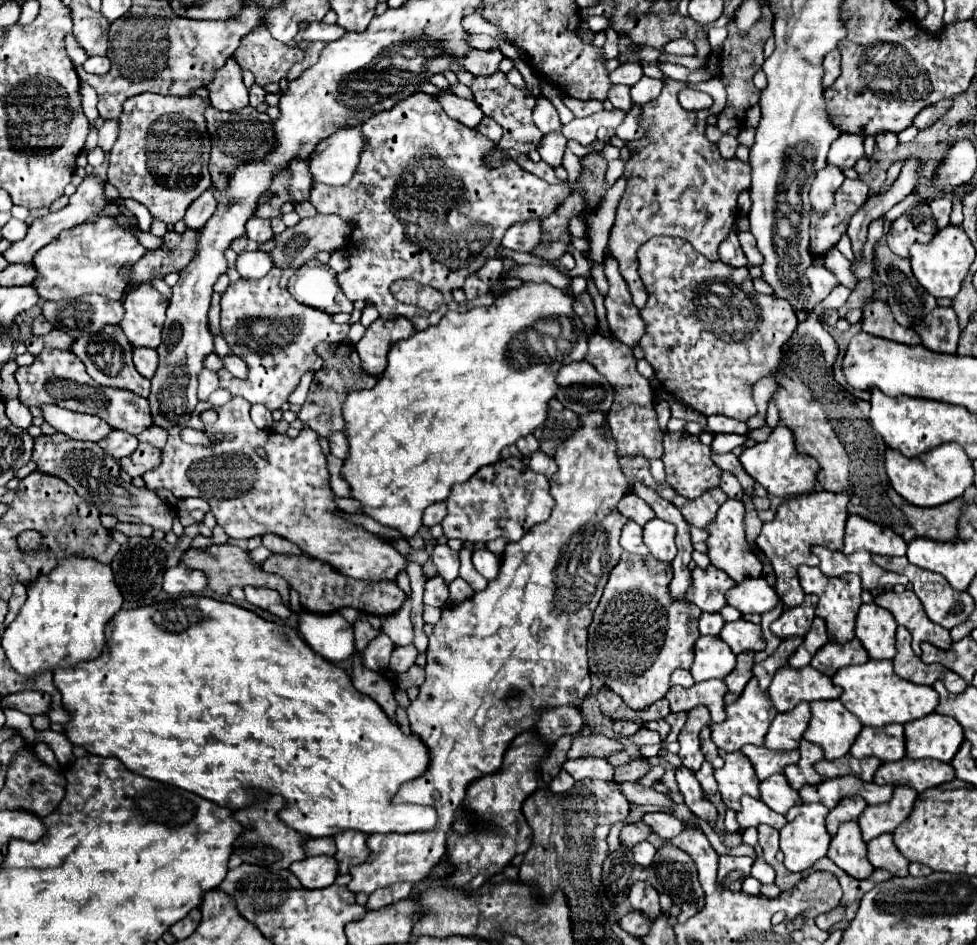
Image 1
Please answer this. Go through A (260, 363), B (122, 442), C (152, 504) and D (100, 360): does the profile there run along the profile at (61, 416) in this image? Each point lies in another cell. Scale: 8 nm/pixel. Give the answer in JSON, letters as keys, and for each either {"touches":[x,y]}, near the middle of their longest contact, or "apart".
{"A":"apart","B":{"touches":[105,435]},"C":{"touches":[73,437]},"D":"apart"}

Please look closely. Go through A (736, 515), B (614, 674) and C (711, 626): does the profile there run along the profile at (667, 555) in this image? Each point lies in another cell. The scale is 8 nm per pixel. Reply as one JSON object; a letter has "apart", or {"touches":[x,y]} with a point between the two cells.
{"A":"apart","B":{"touches":[659,559]},"C":"apart"}

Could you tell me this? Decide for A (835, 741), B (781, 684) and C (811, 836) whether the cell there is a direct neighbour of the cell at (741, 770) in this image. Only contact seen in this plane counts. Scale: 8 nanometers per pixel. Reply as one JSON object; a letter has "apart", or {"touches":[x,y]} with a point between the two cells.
{"A":"apart","B":"apart","C":"apart"}

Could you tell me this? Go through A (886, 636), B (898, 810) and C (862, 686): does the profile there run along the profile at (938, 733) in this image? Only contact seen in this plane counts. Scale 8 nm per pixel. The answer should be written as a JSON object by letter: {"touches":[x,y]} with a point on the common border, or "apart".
{"A":"apart","B":"apart","C":{"touches":[919,717]}}

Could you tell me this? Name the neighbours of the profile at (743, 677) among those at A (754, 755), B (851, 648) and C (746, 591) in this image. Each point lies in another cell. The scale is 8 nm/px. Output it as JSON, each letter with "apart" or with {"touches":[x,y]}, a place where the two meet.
{"A":"apart","B":"apart","C":"apart"}

